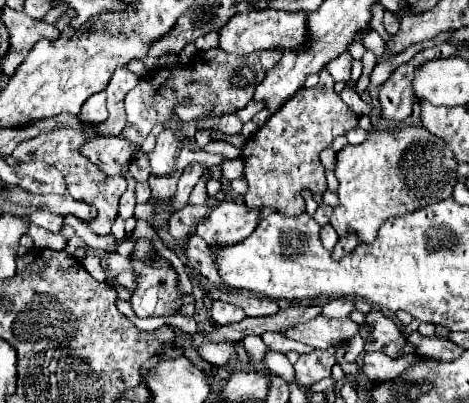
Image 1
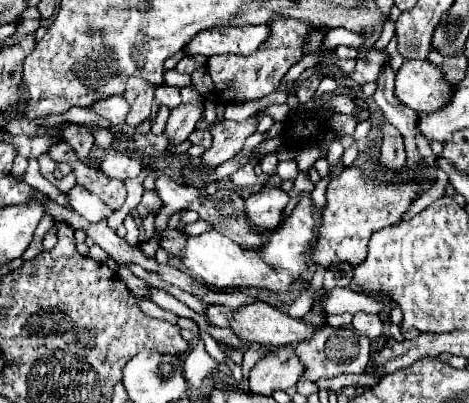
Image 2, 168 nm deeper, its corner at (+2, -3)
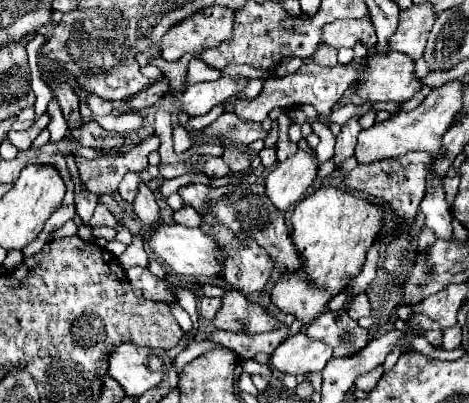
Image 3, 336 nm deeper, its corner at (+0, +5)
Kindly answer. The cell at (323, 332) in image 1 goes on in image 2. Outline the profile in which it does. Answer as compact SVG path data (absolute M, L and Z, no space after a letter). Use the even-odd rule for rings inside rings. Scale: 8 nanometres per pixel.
M245 304L233 310L231 326L235 336L249 344L261 346L289 346L299 344L301 340L311 338L313 326L303 324L301 320L289 318L285 312L265 304Z

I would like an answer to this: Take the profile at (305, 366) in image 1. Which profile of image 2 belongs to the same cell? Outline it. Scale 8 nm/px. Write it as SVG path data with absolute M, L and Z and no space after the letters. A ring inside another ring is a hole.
M323 324L315 328L311 340L303 340L295 346L295 352L299 360L305 364L305 378L311 382L317 382L319 378L333 378L339 374L361 374L363 368L369 364L369 352L371 352L371 340L351 326L333 328L329 324Z

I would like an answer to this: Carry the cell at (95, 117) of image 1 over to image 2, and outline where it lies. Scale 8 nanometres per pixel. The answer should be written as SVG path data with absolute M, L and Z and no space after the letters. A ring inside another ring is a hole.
M111 96L107 100L99 100L91 106L97 114L101 114L103 118L111 120L113 126L121 126L125 124L125 118L127 118L127 112L129 112L129 104L123 96Z

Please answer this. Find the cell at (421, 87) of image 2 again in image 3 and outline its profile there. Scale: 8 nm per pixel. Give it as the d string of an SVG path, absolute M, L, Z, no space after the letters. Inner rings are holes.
M369 50L367 70L359 76L357 94L369 102L407 102L423 84L415 76L415 62L401 52L375 54Z

